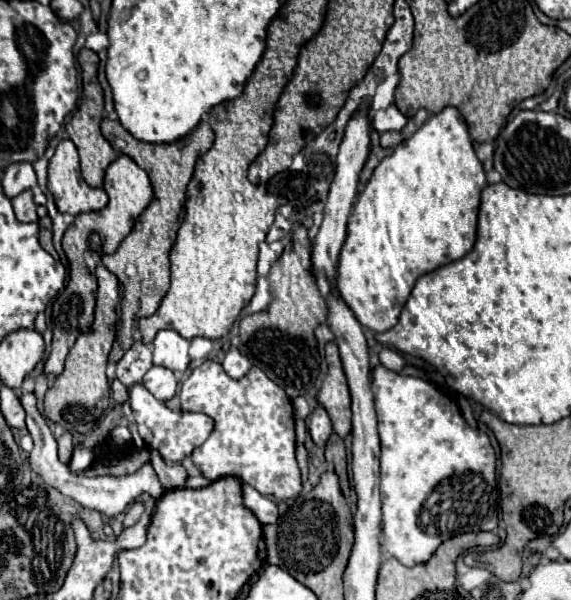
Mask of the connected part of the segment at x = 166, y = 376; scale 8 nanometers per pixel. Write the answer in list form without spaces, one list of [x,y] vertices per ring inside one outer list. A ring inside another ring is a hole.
[[[153,365],[144,375],[142,383],[159,401],[169,401],[177,389],[177,379],[175,379],[173,371],[167,367]]]

